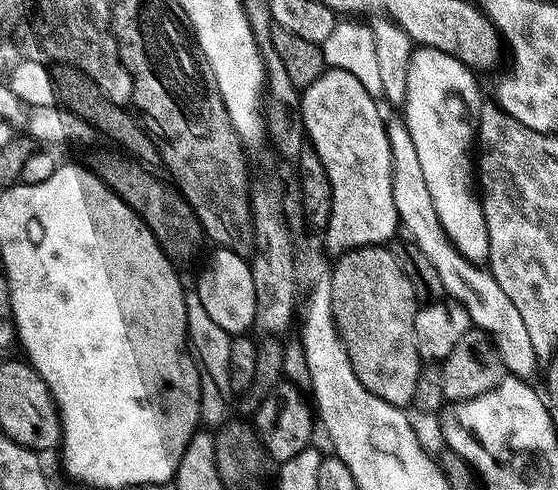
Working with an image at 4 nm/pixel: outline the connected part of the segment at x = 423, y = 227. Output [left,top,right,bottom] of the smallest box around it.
[388,117,468,304]

